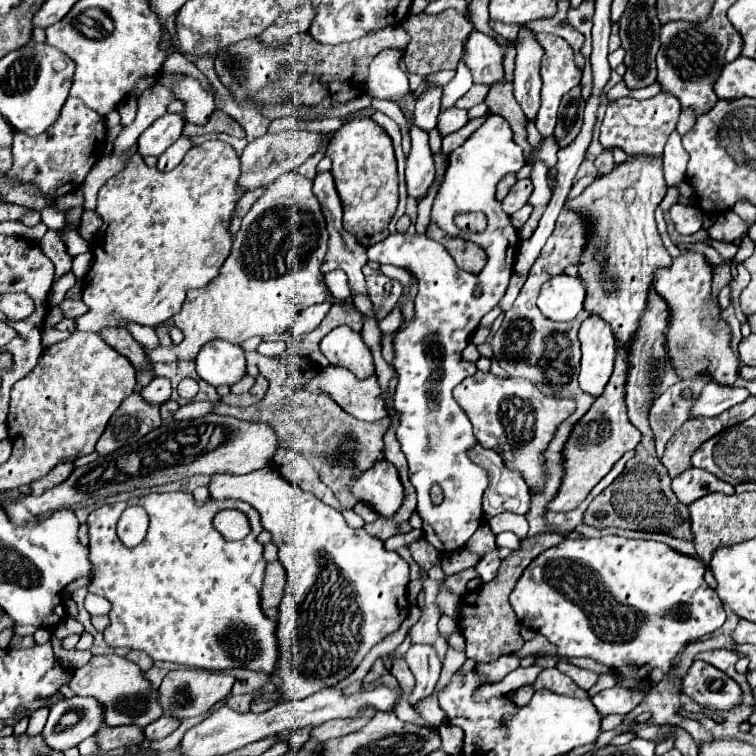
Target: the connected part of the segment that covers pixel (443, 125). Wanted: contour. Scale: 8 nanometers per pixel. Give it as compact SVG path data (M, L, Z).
M450 108L438 116L438 130L442 136L460 130L468 122L468 110L460 108Z

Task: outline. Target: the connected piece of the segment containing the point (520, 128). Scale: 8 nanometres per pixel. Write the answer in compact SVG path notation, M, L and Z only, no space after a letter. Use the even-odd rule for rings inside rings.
M496 82L490 86L490 92L486 96L486 106L490 108L490 112L494 114L500 114L504 116L506 120L510 120L510 126L514 128L514 138L516 142L520 144L520 148L524 148L524 154L526 154L526 162L532 162L530 158L530 144L526 140L526 120L524 120L524 112L522 108L518 106L514 94L512 94L512 84L508 82Z

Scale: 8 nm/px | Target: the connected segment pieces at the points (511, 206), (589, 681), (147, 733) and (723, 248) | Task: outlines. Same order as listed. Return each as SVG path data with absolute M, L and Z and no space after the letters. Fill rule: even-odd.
M526 178L526 180L518 180L518 182L510 188L508 196L502 200L504 212L514 214L516 210L520 210L520 208L528 202L532 190L534 190L534 186L532 186L532 180L530 180L530 178Z
M560 660L560 662L556 664L556 668L558 668L560 672L564 672L566 676L570 676L570 678L572 678L580 688L584 688L584 690L592 688L592 686L596 684L596 680L598 680L598 674L588 672L588 670L582 670L582 668L578 668L578 666L572 666L572 664L566 662L566 660Z
M160 716L158 720L154 720L152 724L148 724L144 728L144 738L150 740L150 742L152 740L162 740L168 734L172 734L178 728L178 724L180 724L180 720L172 720L170 716Z
M706 238L706 244L710 244L712 248L716 248L720 252L720 256L726 258L726 260L732 260L734 254L738 252L736 244L726 244L726 242L720 242L720 240L714 240L714 238Z

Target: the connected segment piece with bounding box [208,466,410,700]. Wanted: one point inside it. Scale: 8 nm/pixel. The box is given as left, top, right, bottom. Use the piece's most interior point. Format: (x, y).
(344, 593)

